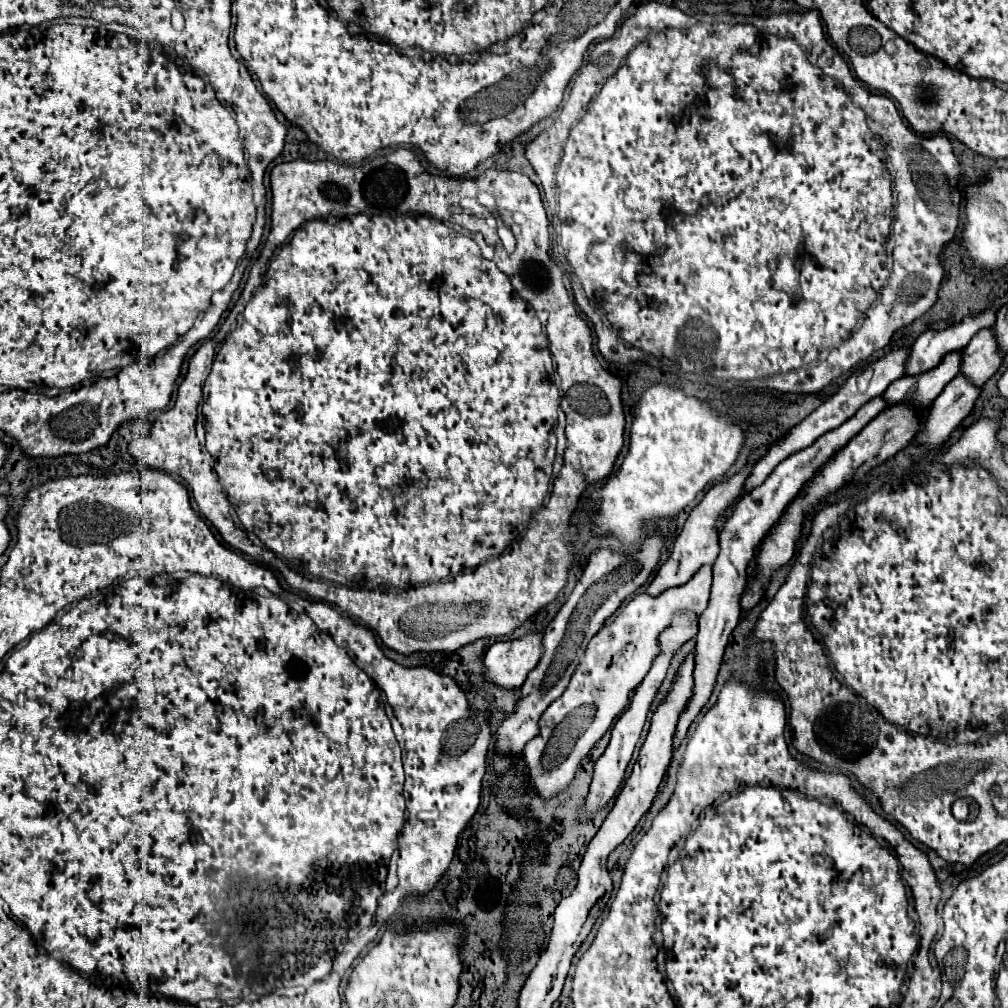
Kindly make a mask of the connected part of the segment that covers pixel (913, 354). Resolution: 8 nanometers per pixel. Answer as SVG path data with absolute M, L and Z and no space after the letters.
M986 310L978 316L968 316L960 324L946 330L928 330L918 336L906 358L906 376L916 376L936 368L950 352L958 352L968 346L972 336L982 328L990 328L996 320L994 310Z

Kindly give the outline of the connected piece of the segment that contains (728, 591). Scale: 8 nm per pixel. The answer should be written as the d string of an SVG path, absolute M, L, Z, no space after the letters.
M878 396L876 400L872 400L864 408L860 408L860 412L856 412L856 416L852 420L848 420L848 424L842 424L840 428L836 428L836 432L826 432L824 436L820 436L820 440L816 440L816 444L812 444L812 446L792 454L788 460L780 462L762 486L754 488L750 494L746 494L738 502L732 518L726 522L726 528L720 532L720 540L718 540L720 552L714 562L712 596L710 596L708 612L704 612L704 616L700 616L700 620L698 620L698 636L696 636L698 662L696 662L696 672L694 672L694 694L692 694L692 700L688 702L688 710L678 720L674 748L680 746L682 738L686 736L688 726L692 724L692 720L698 716L698 712L702 710L702 706L708 702L708 698L712 694L716 674L718 674L718 668L722 662L722 654L728 644L728 636L740 622L740 606L736 604L736 600L740 600L740 588L744 588L746 568L754 556L756 544L764 538L768 528L772 528L772 524L776 524L776 520L780 520L780 512L784 512L784 508L796 498L800 488L816 474L816 470L820 470L844 444L848 444L848 440L852 440L852 436L856 436L856 432L860 432L874 416L878 416L880 410L884 410L884 402Z

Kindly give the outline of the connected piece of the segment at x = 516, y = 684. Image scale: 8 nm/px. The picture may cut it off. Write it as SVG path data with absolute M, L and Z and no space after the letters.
M528 634L520 640L496 642L484 654L484 680L502 690L516 690L524 684L528 672L540 660L540 634Z

